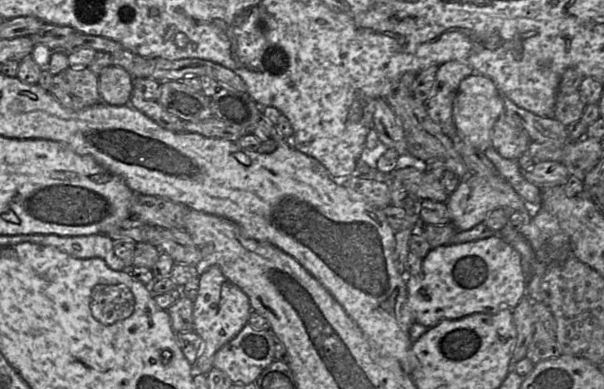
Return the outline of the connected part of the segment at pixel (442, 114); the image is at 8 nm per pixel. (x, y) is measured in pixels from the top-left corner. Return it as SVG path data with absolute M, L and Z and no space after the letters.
M448 61L436 73L433 88L425 101L430 119L449 138L457 134L453 121L453 101L461 81L473 73L472 69L458 61Z

